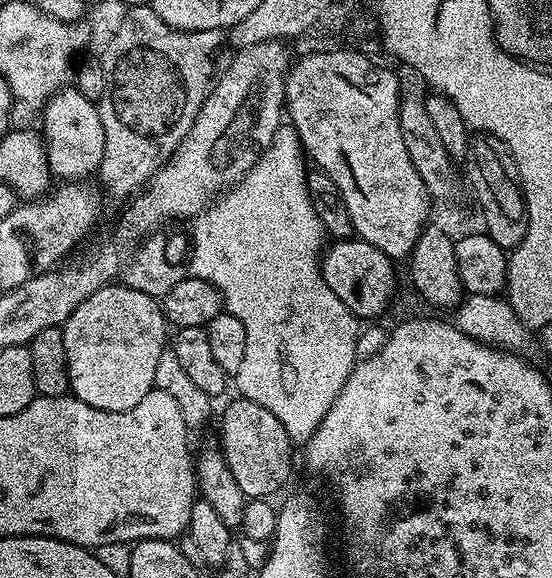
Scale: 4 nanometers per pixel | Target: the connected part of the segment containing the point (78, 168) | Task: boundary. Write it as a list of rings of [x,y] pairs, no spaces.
[[[67,85],[51,96],[41,108],[40,134],[46,144],[51,176],[58,181],[86,181],[104,161],[104,121],[100,121],[98,103],[84,97],[77,86]]]

